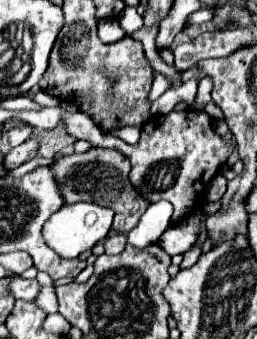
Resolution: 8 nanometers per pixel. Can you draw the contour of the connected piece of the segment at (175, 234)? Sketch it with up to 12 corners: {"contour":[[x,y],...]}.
{"contour":[[203,213],[185,225],[167,229],[159,245],[169,253],[185,253],[197,241]]}

